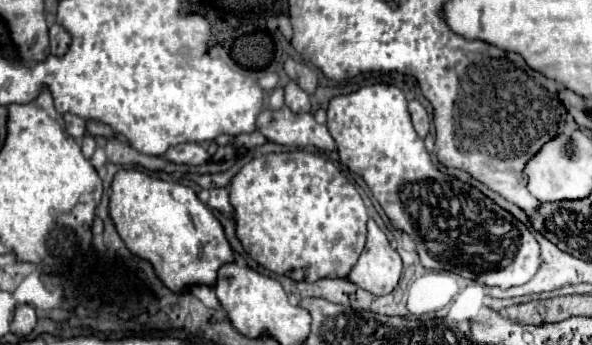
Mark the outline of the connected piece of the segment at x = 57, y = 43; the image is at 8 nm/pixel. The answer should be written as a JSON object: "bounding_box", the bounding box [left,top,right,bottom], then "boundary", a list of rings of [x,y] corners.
{"bounding_box":[49,24,71,56],"boundary":[[[53,24],[53,26],[49,28],[49,38],[51,38],[49,52],[51,52],[53,56],[63,56],[63,54],[69,50],[71,34],[69,34],[61,24]]]}

